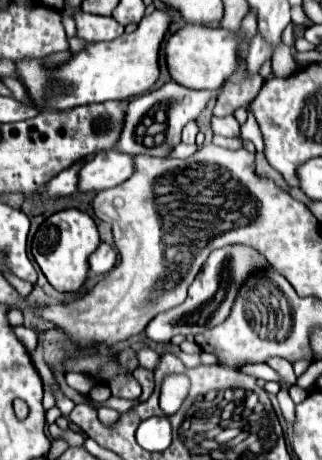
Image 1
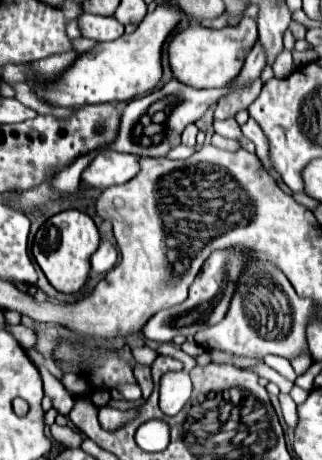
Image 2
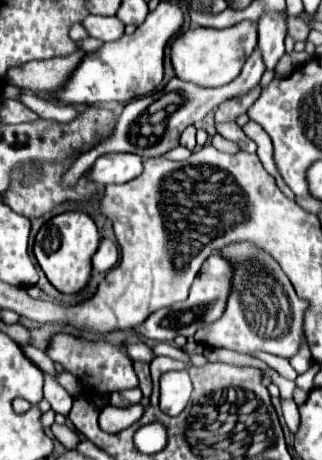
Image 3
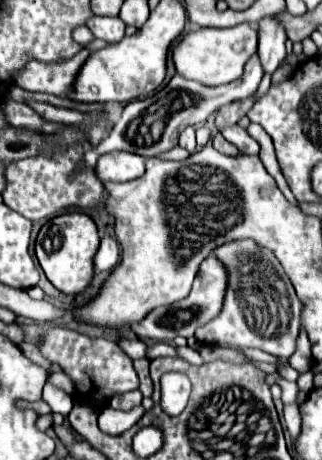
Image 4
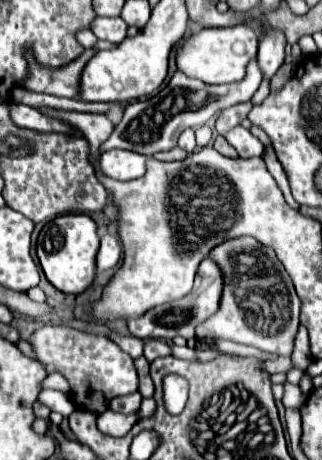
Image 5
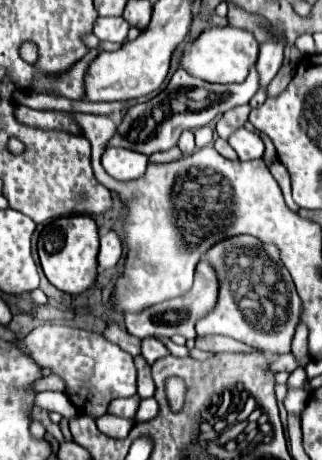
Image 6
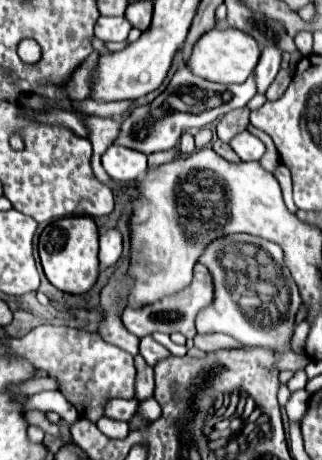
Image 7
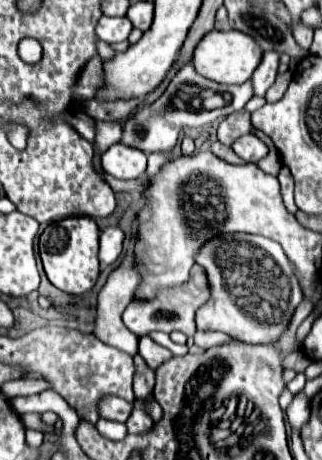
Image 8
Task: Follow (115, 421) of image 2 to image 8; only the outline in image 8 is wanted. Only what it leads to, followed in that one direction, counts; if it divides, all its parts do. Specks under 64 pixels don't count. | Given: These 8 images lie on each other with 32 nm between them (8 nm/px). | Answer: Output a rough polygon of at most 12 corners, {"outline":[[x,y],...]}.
{"outline":[[100,418],[96,428],[108,440],[124,440],[126,424]]}

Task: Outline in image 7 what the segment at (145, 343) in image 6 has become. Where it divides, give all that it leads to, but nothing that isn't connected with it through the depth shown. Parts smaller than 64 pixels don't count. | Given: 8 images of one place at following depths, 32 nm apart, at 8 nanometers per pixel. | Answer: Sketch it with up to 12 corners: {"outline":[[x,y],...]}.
{"outline":[[152,336],[140,340],[140,354],[150,366],[168,358]]}

